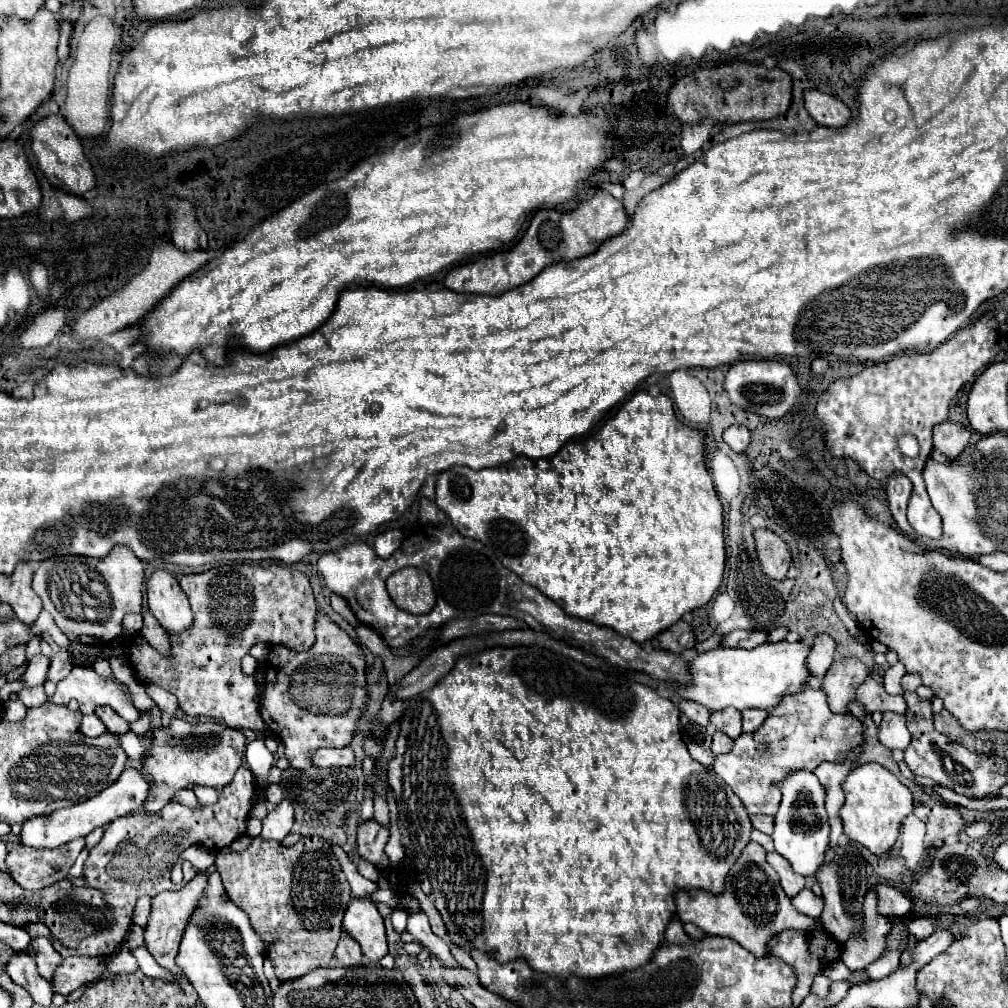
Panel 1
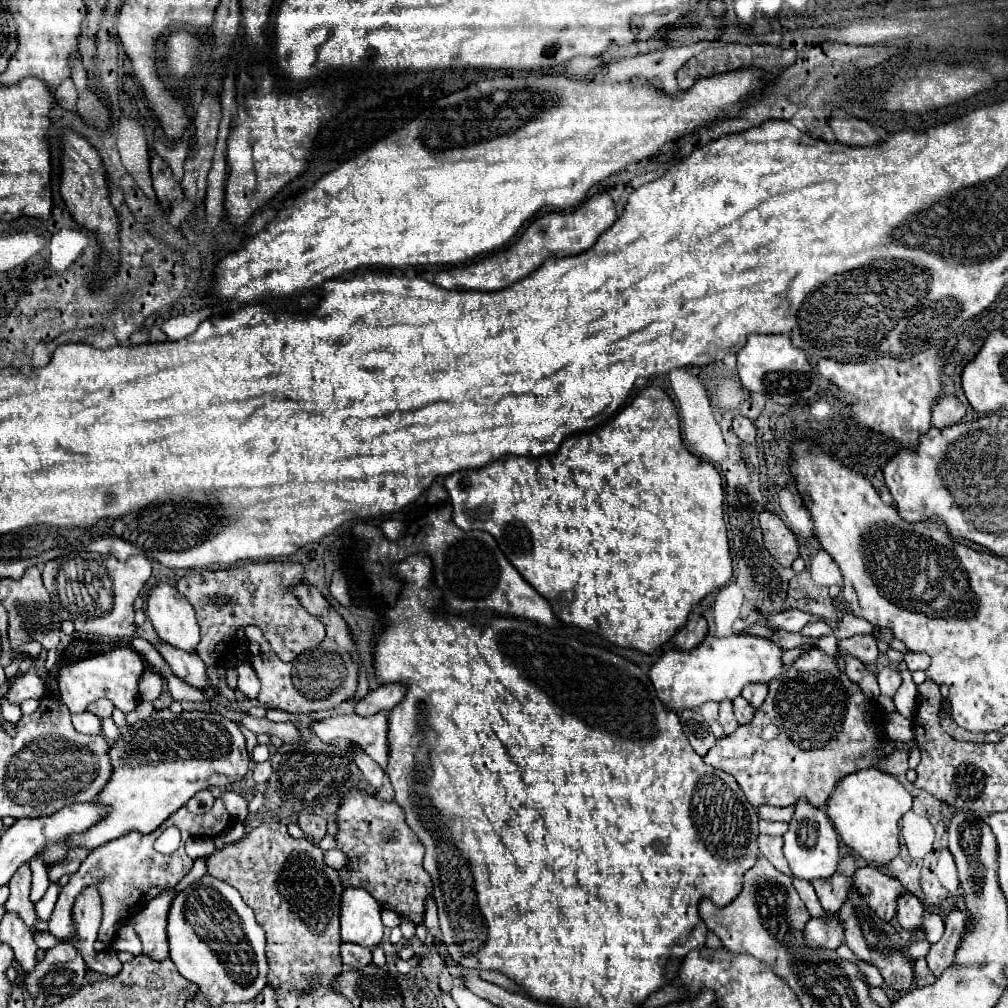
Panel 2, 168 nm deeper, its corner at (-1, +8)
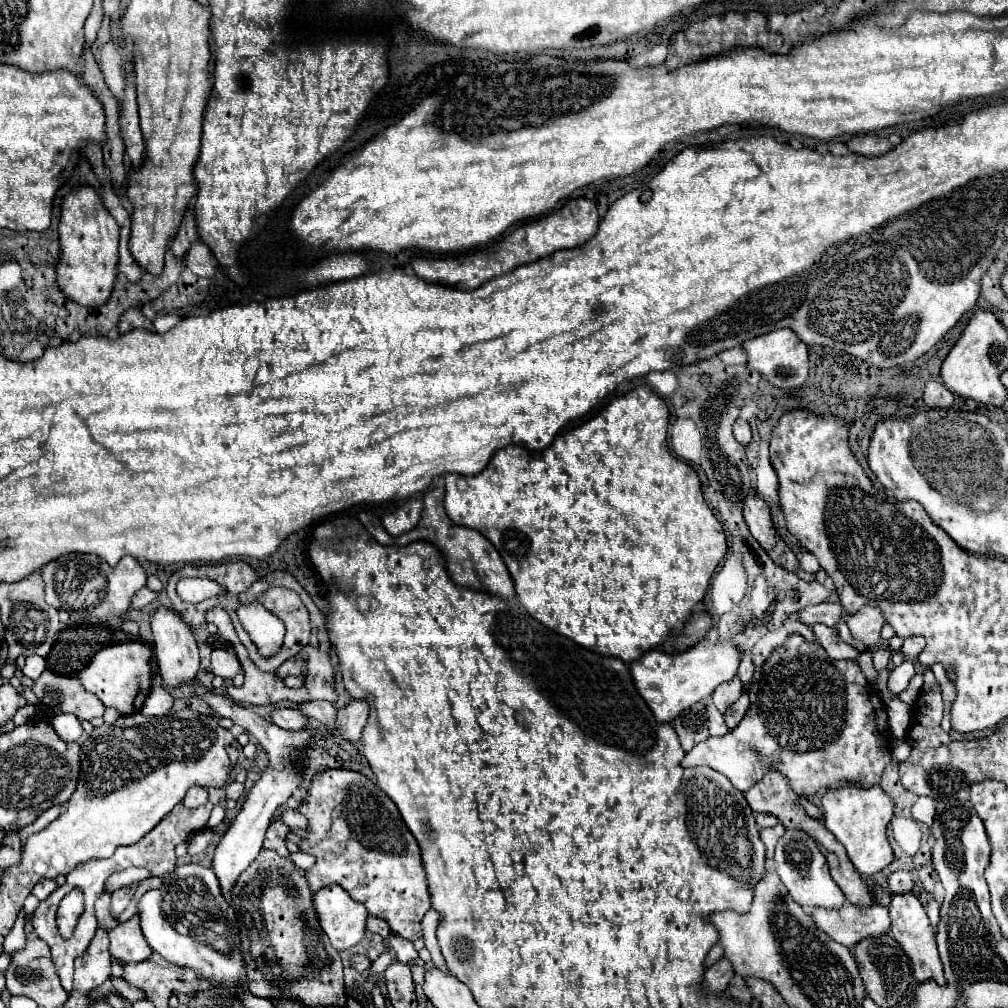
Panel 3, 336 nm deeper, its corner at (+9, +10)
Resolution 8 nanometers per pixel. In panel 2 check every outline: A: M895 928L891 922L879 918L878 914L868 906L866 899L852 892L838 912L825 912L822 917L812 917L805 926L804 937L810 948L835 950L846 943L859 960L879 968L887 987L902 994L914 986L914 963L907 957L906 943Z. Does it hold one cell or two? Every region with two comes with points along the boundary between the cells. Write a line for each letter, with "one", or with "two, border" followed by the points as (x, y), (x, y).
A: two, border (838, 912), (839, 919), (844, 927), (843, 935), (846, 942)

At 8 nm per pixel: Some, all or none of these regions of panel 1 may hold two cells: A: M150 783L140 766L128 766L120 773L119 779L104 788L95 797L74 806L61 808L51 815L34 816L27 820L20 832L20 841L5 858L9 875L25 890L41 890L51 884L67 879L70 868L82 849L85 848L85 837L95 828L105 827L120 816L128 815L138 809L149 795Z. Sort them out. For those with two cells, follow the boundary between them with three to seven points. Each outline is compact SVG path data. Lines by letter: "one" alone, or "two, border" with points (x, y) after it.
A: two, border (84, 837), (81, 836), (64, 844), (61, 843), (57, 847), (39, 848), (20, 845)

